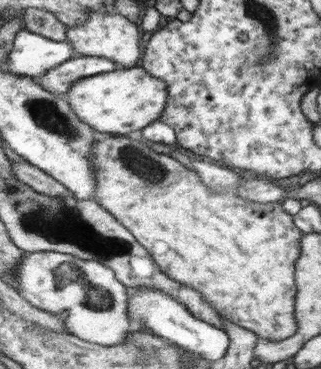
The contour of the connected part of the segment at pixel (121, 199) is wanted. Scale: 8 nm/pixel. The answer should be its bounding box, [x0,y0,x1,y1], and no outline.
[93,135,304,342]

